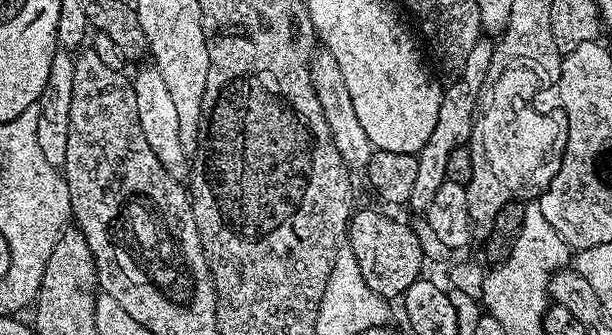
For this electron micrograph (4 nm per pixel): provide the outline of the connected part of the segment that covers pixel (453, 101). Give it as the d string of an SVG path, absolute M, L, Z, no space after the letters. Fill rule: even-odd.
M482 39L474 43L474 51L466 59L464 66L459 69L456 82L452 86L445 88L440 95L440 106L438 107L438 123L434 123L434 131L430 134L430 139L420 152L416 154L418 159L418 171L414 182L414 188L410 190L410 199L407 203L409 210L423 214L430 207L430 199L434 199L434 194L438 192L438 187L448 180L446 175L446 163L450 160L453 151L465 148L468 140L474 131L474 119L476 118L476 104L478 95L482 91L482 83L486 79L486 71L492 62L493 42Z

